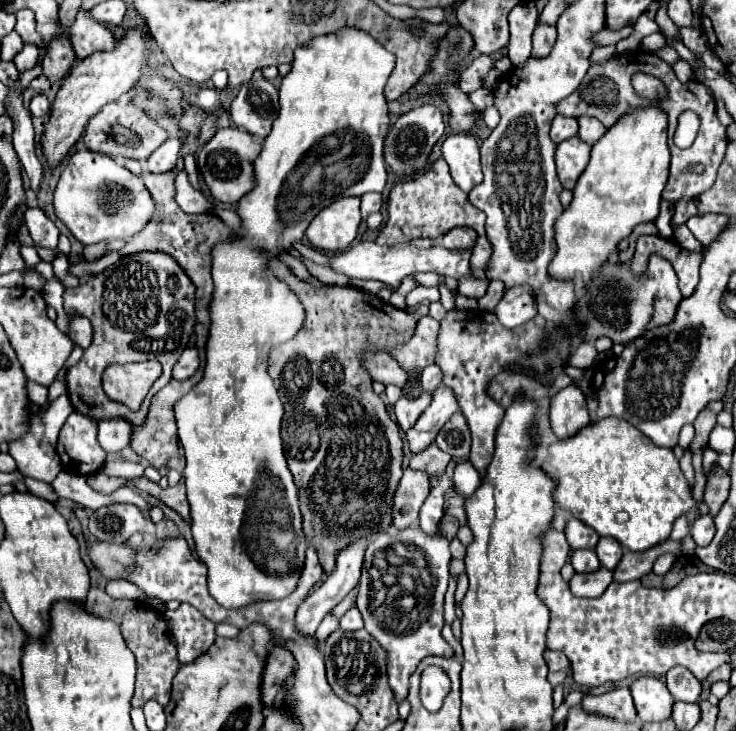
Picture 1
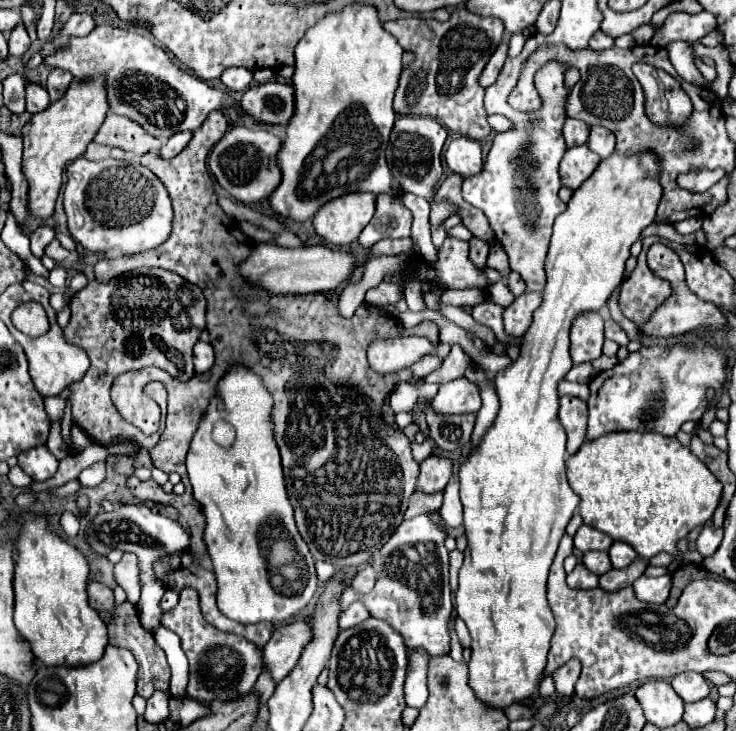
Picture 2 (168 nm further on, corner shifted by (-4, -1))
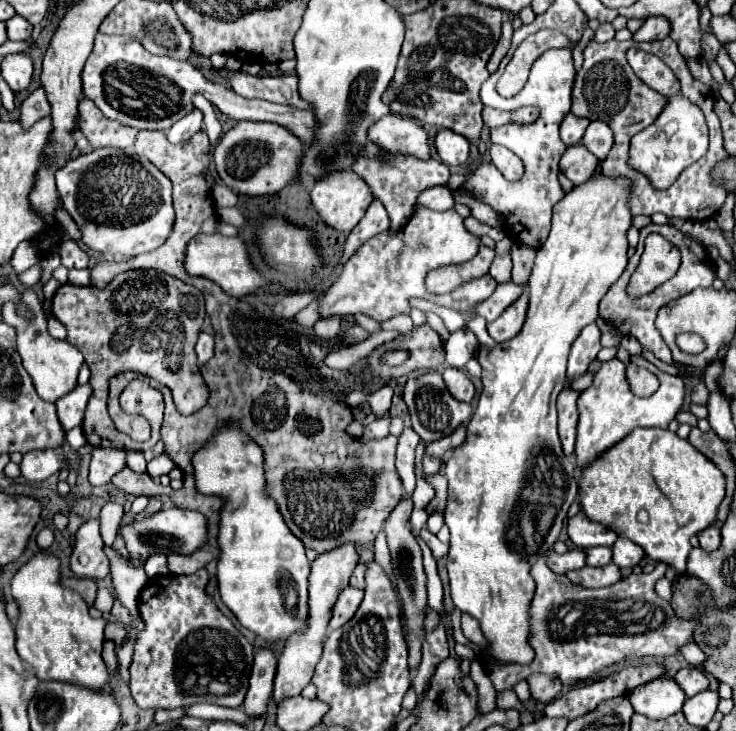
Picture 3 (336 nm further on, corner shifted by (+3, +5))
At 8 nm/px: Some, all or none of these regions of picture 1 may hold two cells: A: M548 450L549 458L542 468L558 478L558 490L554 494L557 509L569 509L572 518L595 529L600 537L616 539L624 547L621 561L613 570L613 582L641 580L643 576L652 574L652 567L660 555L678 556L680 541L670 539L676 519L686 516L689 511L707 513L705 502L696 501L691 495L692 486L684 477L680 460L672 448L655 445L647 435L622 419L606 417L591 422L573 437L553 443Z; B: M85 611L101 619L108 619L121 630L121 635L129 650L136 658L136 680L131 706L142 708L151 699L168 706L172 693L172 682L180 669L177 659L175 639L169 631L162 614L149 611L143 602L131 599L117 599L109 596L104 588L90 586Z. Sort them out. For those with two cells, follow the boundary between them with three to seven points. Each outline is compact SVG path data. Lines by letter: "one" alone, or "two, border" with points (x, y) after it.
A: two, border (669, 538), (646, 550), (624, 550)
B: one

